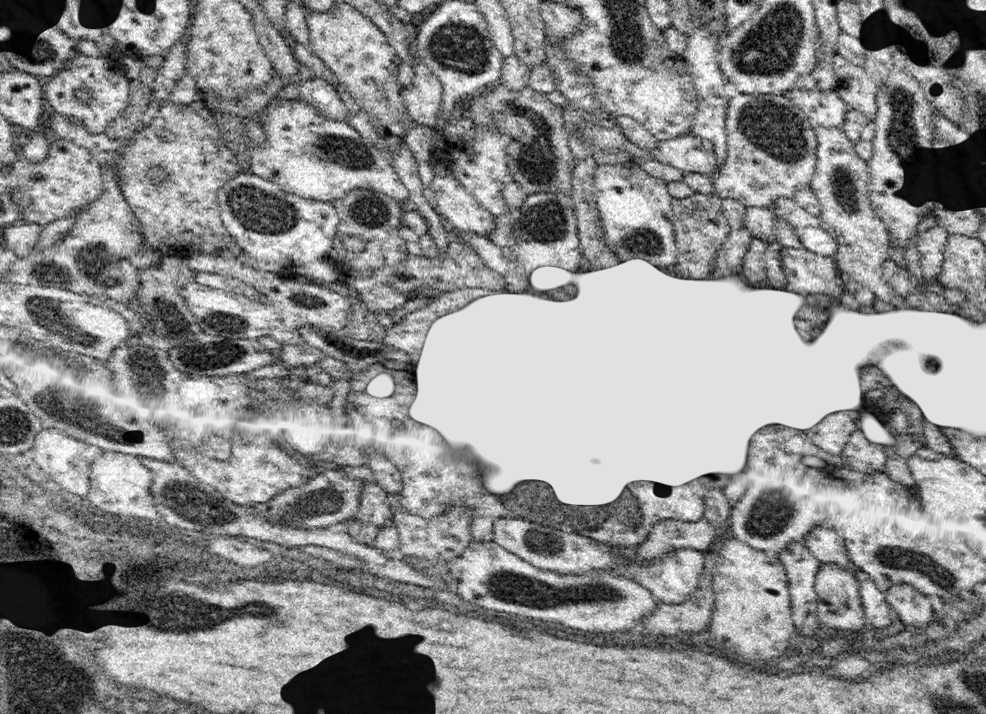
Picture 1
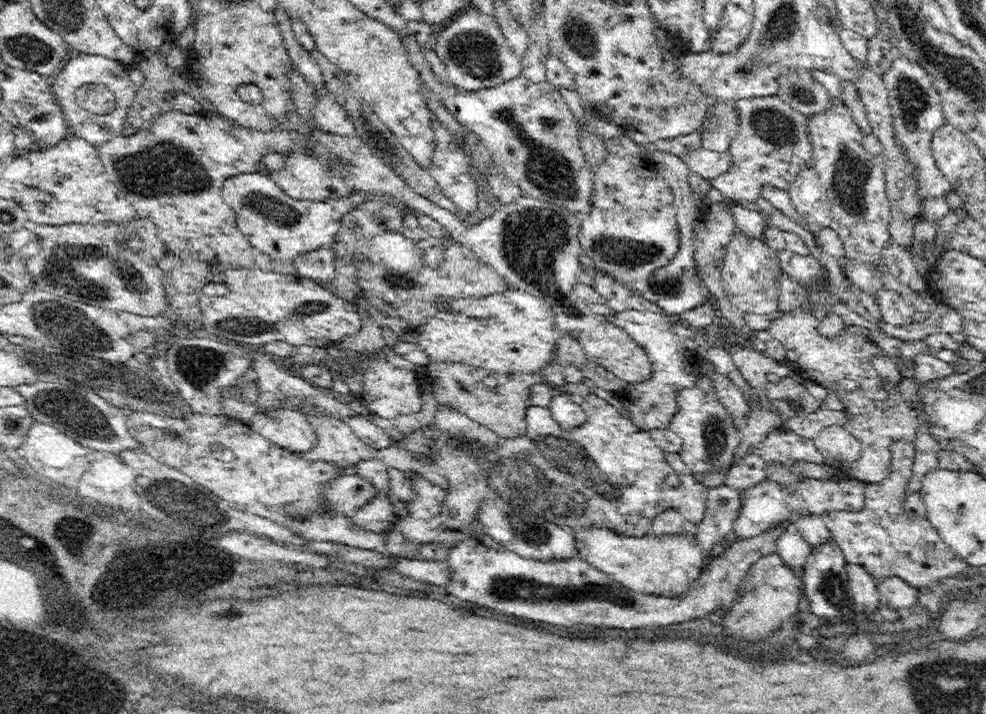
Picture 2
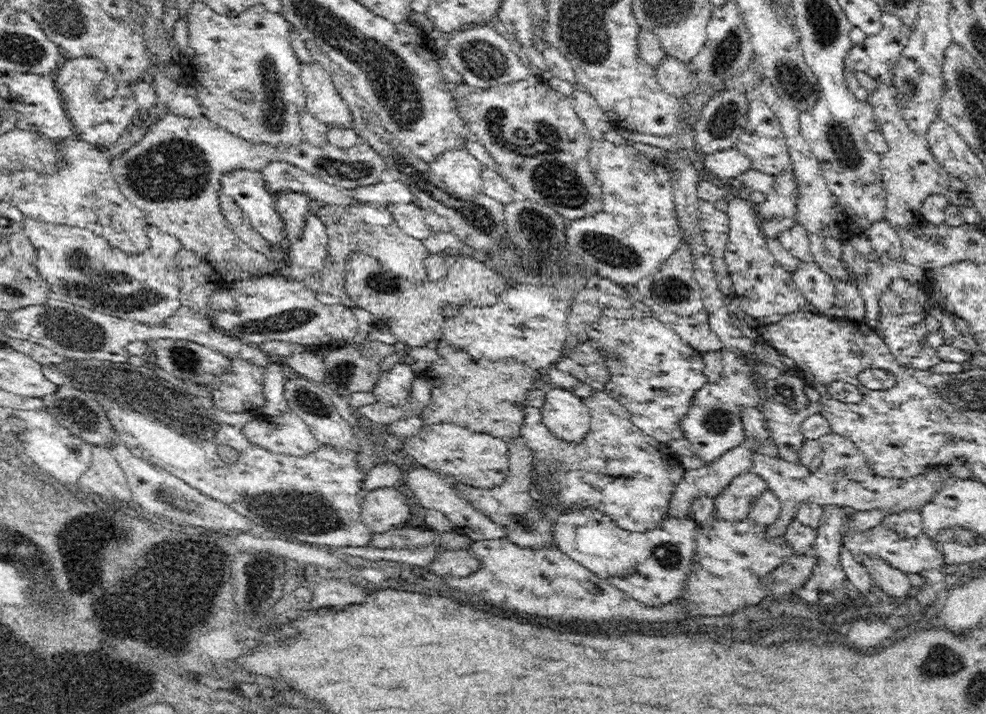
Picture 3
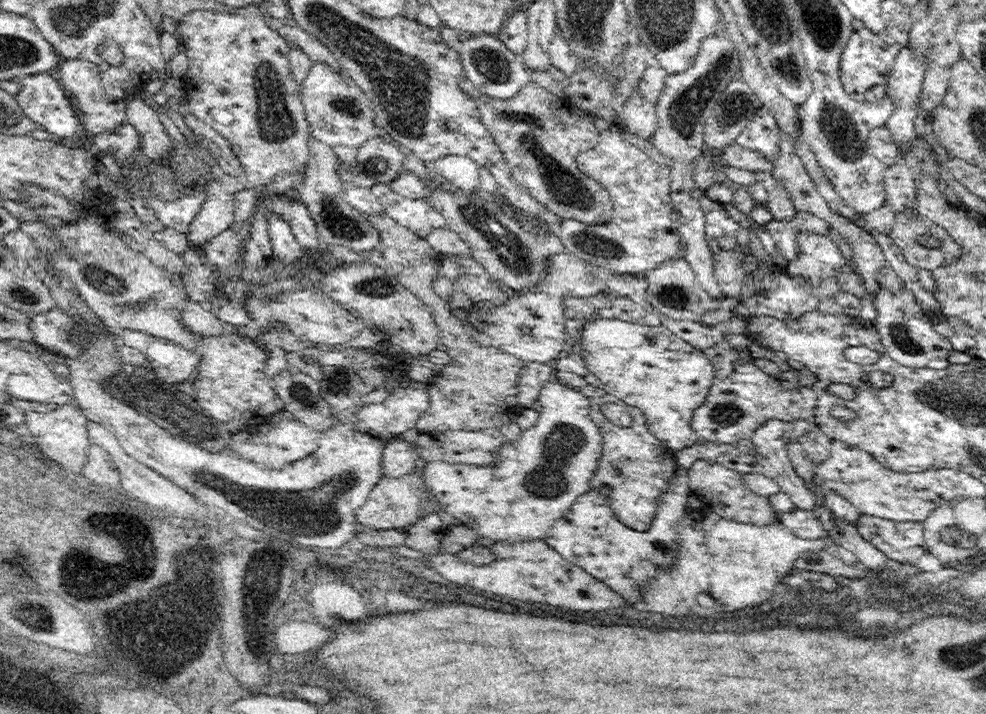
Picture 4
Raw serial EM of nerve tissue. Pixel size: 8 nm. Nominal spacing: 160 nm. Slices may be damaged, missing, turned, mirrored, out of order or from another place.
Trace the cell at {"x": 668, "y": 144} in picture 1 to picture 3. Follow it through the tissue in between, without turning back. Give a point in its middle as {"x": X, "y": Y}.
{"x": 731, "y": 163}

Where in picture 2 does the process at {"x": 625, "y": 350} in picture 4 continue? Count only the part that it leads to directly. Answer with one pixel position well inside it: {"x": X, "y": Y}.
{"x": 651, "y": 405}

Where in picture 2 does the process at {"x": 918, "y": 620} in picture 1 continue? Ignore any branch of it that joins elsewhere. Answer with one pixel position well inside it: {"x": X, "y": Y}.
{"x": 897, "y": 592}

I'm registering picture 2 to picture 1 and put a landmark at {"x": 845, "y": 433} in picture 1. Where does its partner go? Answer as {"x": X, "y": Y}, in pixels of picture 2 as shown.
{"x": 852, "y": 434}

